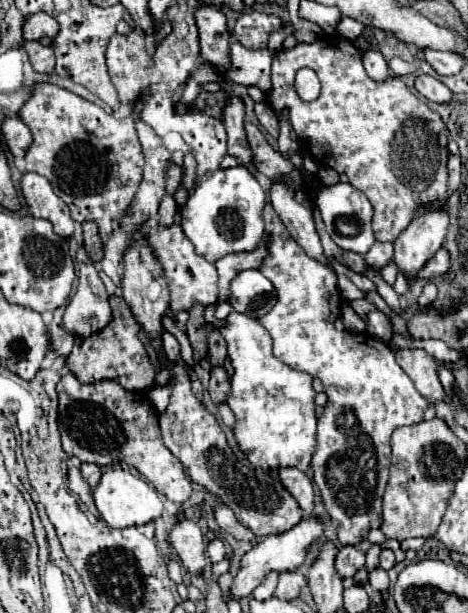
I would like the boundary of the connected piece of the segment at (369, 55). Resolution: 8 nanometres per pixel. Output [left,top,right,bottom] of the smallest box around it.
[362,50,390,82]

